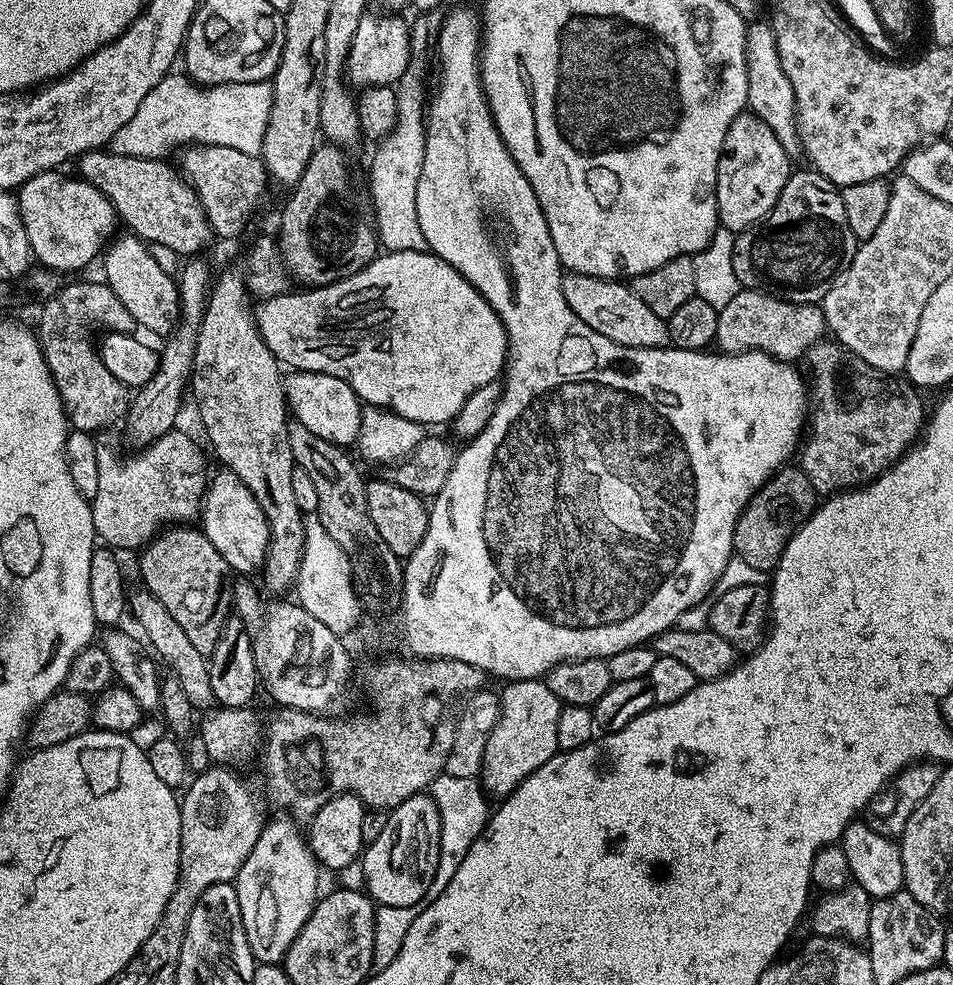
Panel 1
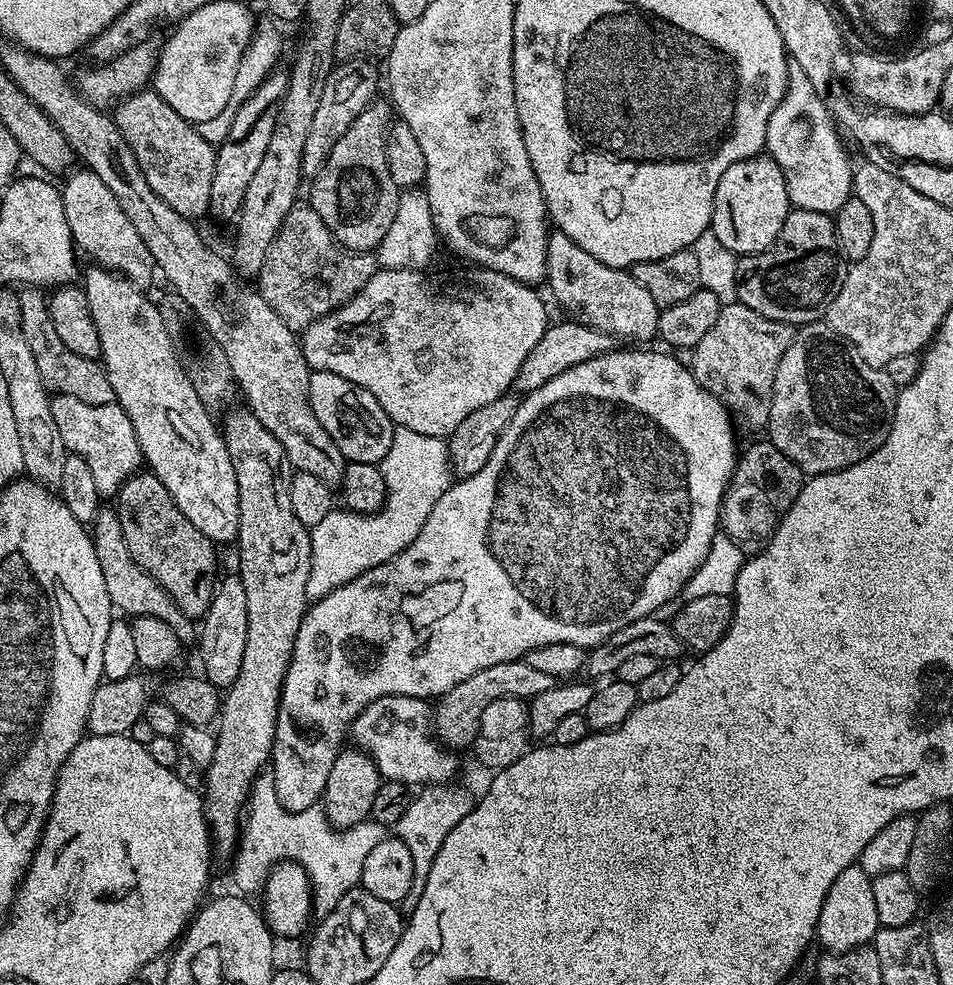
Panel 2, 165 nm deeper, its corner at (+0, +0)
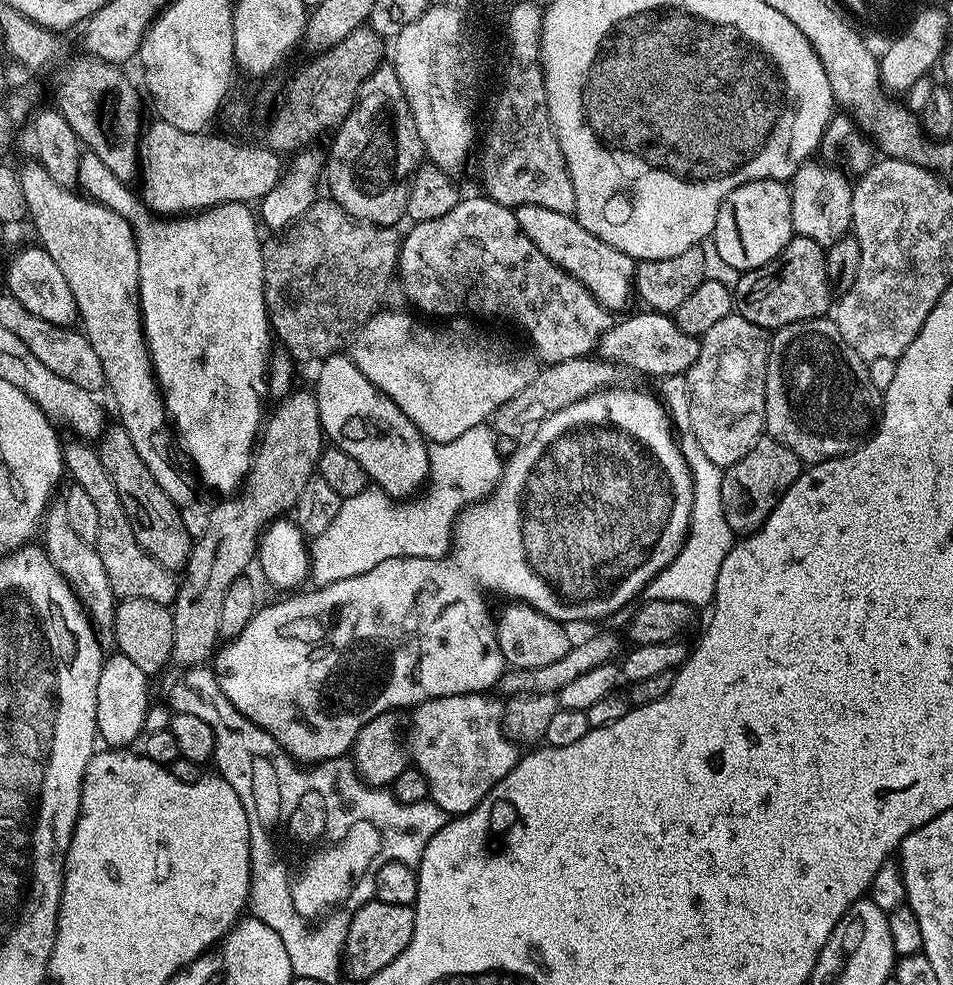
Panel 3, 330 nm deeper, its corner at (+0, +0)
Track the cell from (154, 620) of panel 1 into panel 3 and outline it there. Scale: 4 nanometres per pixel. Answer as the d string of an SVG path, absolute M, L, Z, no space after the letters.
M72 438L72 441L63 445L64 466L67 475L72 484L82 486L82 490L86 490L86 494L90 494L90 499L94 501L94 506L98 509L98 538L94 541L96 552L102 558L102 566L106 566L106 574L110 578L110 586L116 591L120 600L144 598L150 599L152 602L158 602L164 605L171 605L176 599L178 590L180 589L180 580L177 573L171 568L157 562L147 550L140 545L136 537L136 525L132 523L132 518L127 509L123 506L123 500L118 494L118 490L114 484L114 478L110 478L110 470L106 470L106 466L102 464L102 458L99 451L95 447L92 448L91 443L85 442L80 438Z

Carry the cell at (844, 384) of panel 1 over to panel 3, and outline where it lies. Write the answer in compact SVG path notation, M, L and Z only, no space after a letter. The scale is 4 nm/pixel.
M821 318L787 324L785 328L775 329L770 336L764 387L764 426L767 435L794 450L794 454L798 454L801 461L809 465L819 464L821 460L842 456L854 448L859 448L865 437L873 431L882 408L882 392L870 380L868 364L855 350L839 339L839 335L835 319Z

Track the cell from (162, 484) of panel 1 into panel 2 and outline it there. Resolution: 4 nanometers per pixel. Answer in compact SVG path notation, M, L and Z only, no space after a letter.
M53 395L51 402L62 442L69 453L86 458L88 465L94 469L100 493L115 493L130 475L128 460L137 459L138 456L134 426L130 426L126 410L122 410L122 406L115 402L106 406L90 406L90 402L81 402L69 396Z

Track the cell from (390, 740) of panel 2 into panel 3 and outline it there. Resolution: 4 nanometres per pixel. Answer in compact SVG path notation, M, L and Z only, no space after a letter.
M467 692L461 696L434 696L423 700L411 709L412 744L410 740L410 760L415 771L424 775L428 783L427 795L445 814L459 818L465 812L472 812L488 799L490 790L515 766L518 759L517 745L508 739L504 731L504 704L501 701L487 700L487 695Z

